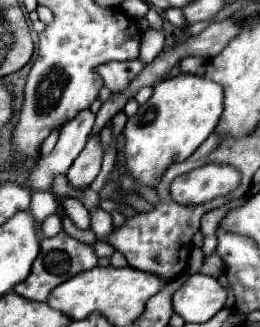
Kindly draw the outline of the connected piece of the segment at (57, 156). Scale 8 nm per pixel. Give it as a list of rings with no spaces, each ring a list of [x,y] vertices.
[[[85,109],[85,111],[79,111],[77,117],[73,117],[61,127],[55,149],[47,157],[39,157],[27,175],[27,181],[33,191],[51,189],[53,177],[65,175],[69,171],[75,157],[85,147],[93,123],[95,123],[95,115],[89,109]]]

